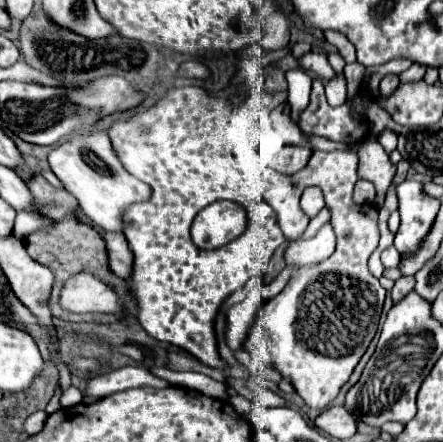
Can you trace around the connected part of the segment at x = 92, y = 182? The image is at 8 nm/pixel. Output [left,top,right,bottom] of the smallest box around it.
[48,132,150,232]

